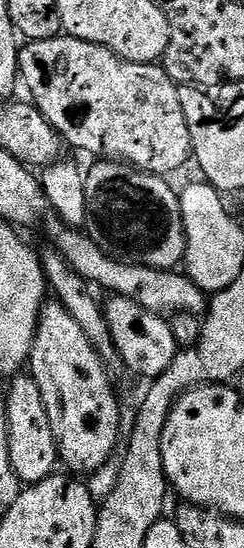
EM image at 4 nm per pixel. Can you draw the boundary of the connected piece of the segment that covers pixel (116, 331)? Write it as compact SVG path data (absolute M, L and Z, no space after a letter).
M121 295L111 296L107 301L109 303L103 304L104 320L108 322L108 328L114 337L114 345L118 353L122 353L122 361L126 361L129 372L133 376L145 375L145 380L151 381L166 369L170 369L178 353L176 339L172 336L171 322L167 318L142 309L142 305Z

